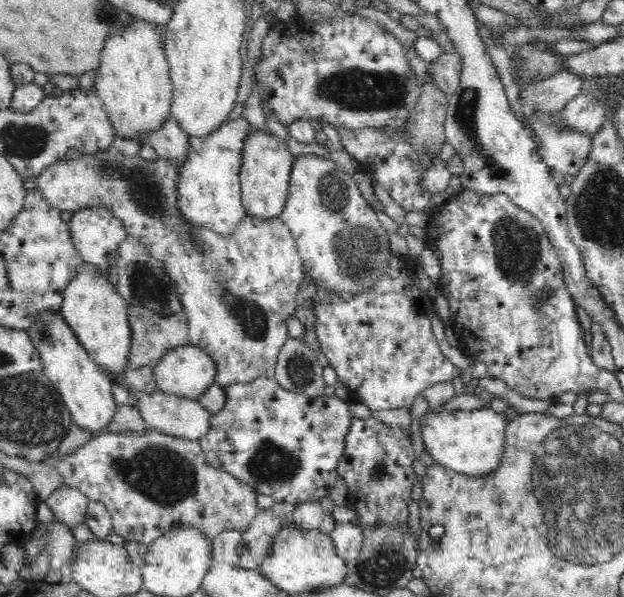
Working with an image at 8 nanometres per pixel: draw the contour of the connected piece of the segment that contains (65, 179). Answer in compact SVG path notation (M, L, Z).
M113 145L110 147L96 150L93 154L82 154L78 159L62 159L62 161L50 165L40 176L36 178L36 185L44 196L48 198L52 206L56 206L62 211L78 211L78 209L107 209L112 215L120 221L126 231L127 237L136 240L140 246L144 246L149 256L161 263L163 267L163 275L167 279L173 281L177 295L181 303L182 311L187 317L187 326L189 329L189 343L196 347L205 349L212 359L216 362L216 369L218 374L215 384L224 387L235 384L242 384L248 381L254 381L258 377L265 376L266 370L276 365L278 355L282 351L282 347L286 345L288 339L288 319L296 317L296 309L298 309L298 295L300 295L300 285L306 279L306 271L303 260L299 256L296 248L296 241L293 239L292 233L288 224L280 217L274 219L260 219L246 216L232 231L232 235L225 235L219 233L210 226L202 226L202 224L192 224L190 220L186 220L182 216L182 210L178 209L178 182L181 181L181 174L179 169L166 159L158 158L155 161L148 161L139 155L124 155L120 153Z

